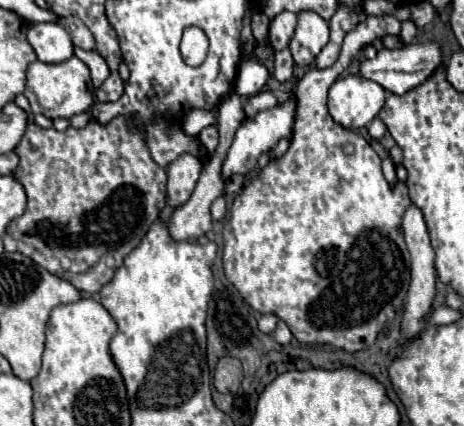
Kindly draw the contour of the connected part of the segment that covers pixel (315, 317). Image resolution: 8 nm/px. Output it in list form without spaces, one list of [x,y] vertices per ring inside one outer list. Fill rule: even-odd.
[[[367,16],[365,22],[361,22],[355,30],[351,30],[345,36],[343,48],[341,48],[341,54],[339,54],[339,60],[335,62],[335,66],[325,68],[325,70],[319,70],[319,68],[307,70],[307,74],[299,80],[299,84],[295,88],[297,110],[295,110],[295,124],[293,124],[293,134],[291,134],[287,152],[281,158],[269,160],[269,164],[265,168],[261,168],[261,172],[255,178],[251,178],[251,182],[247,186],[241,188],[241,192],[235,196],[235,200],[231,204],[227,222],[223,224],[223,270],[225,270],[227,280],[239,290],[239,294],[245,298],[245,302],[253,310],[257,310],[261,314],[275,314],[279,320],[287,322],[291,334],[299,340],[299,344],[307,344],[307,346],[313,346],[313,344],[331,344],[331,346],[341,348],[345,352],[359,352],[363,348],[369,348],[375,342],[375,338],[377,338],[379,330],[383,328],[383,324],[387,320],[393,320],[395,318],[397,310],[403,306],[403,300],[405,300],[405,294],[407,294],[407,288],[409,288],[409,250],[405,246],[403,230],[401,230],[403,212],[409,206],[407,186],[403,182],[399,182],[397,188],[391,190],[389,184],[387,184],[387,180],[385,180],[385,176],[383,176],[383,172],[381,172],[381,158],[369,146],[369,142],[361,134],[357,134],[357,132],[353,132],[349,128],[343,128],[343,126],[335,124],[331,120],[329,112],[327,112],[327,90],[339,78],[339,74],[351,64],[351,60],[365,46],[369,46],[375,38],[397,36],[399,32],[401,32],[401,22],[397,18],[393,18],[393,16],[383,16],[383,18]]]

